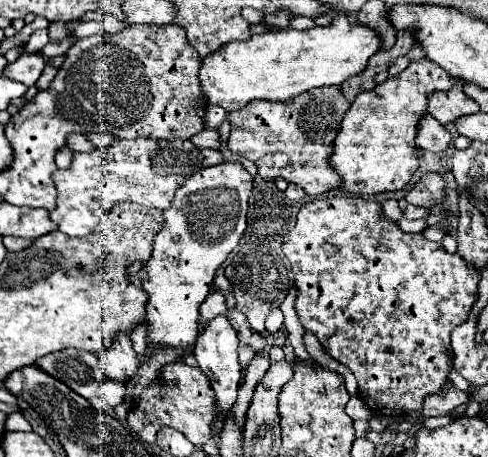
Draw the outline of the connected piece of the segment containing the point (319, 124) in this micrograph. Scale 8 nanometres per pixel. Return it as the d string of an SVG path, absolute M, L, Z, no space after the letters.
M339 87L311 89L311 93L301 93L285 103L253 101L247 109L229 113L229 149L231 153L253 161L259 169L259 177L285 177L287 181L301 185L309 197L317 197L339 185L335 171L327 165L327 157L347 109L349 103L341 95Z

